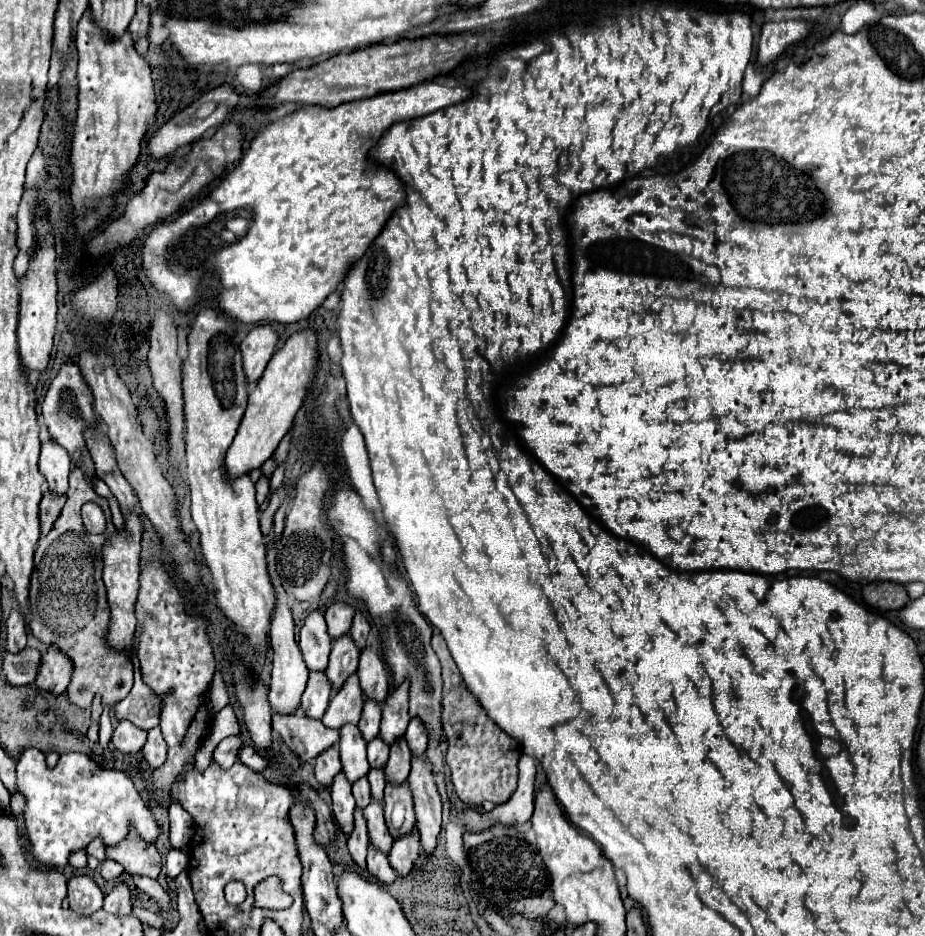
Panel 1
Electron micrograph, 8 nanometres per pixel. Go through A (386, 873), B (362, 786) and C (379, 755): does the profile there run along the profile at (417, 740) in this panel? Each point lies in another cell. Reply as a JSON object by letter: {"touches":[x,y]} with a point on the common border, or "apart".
{"A":"apart","B":"apart","C":"apart"}

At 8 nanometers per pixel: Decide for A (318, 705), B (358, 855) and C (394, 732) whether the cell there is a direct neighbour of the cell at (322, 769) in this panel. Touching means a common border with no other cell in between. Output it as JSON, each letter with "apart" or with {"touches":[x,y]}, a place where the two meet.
{"A":"apart","B":"apart","C":"apart"}

